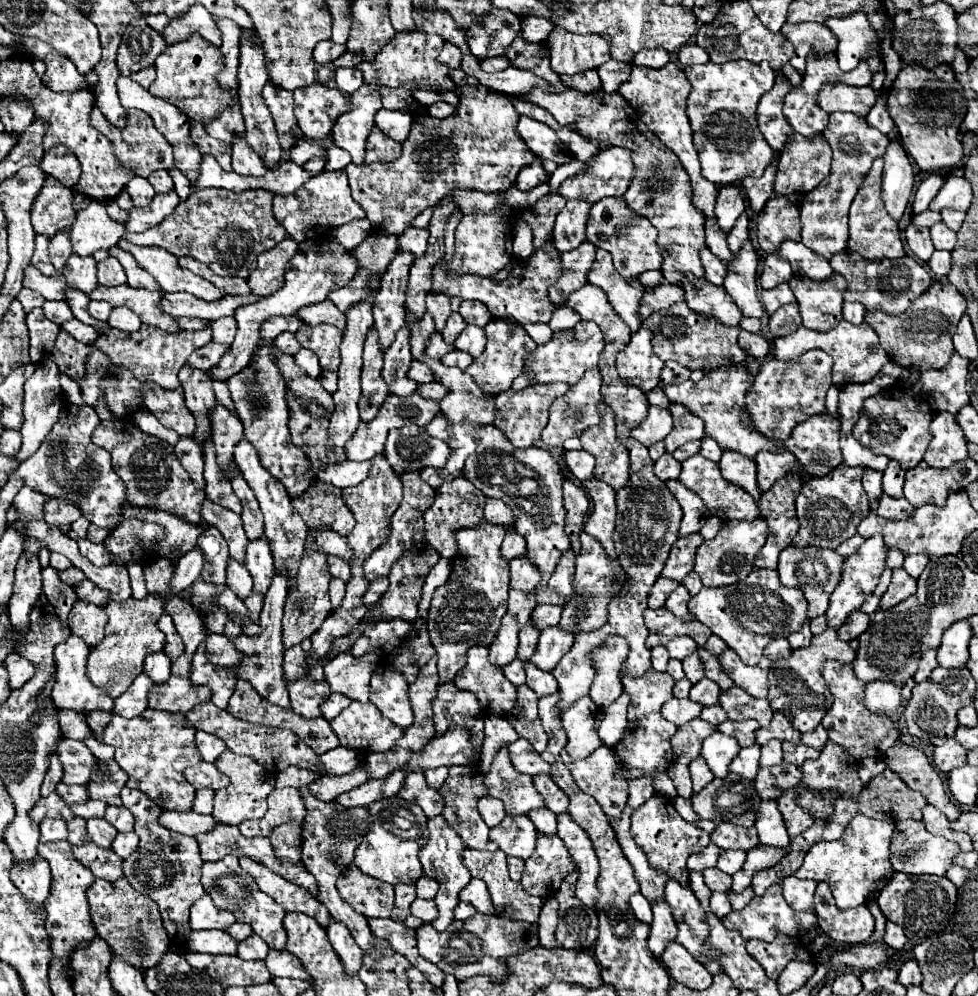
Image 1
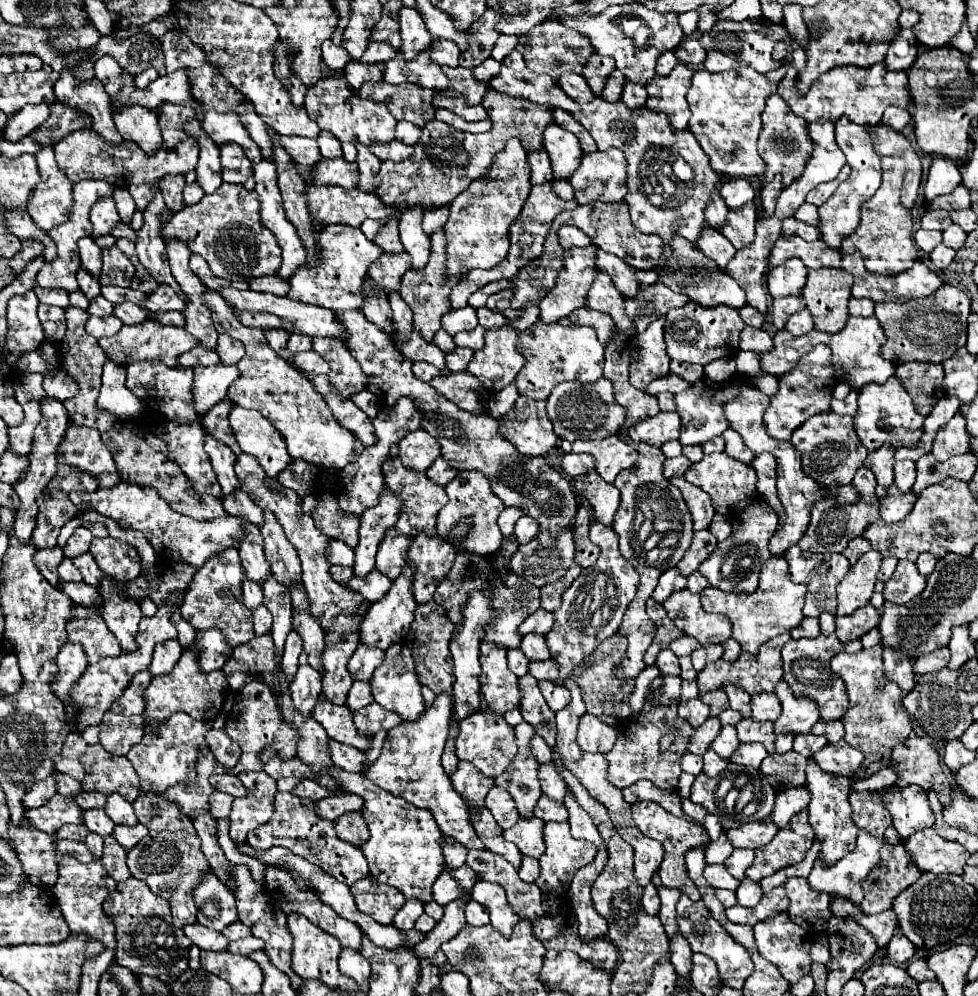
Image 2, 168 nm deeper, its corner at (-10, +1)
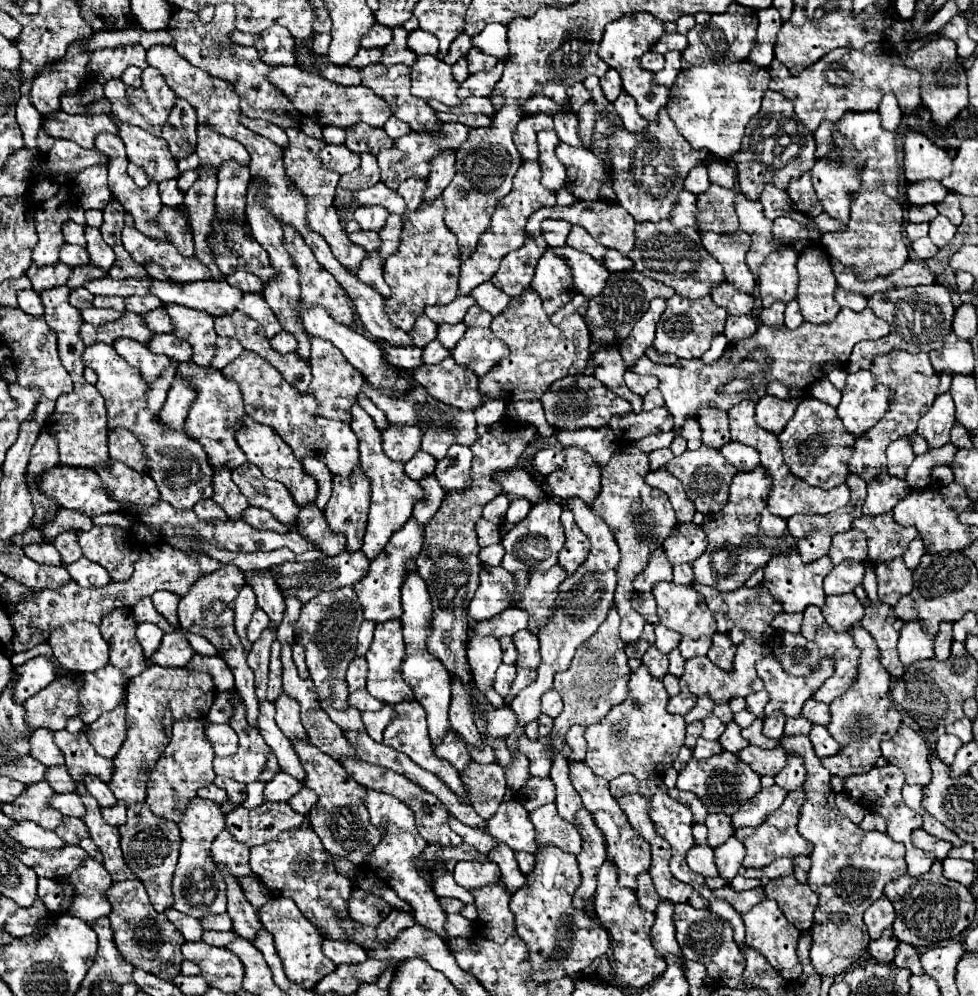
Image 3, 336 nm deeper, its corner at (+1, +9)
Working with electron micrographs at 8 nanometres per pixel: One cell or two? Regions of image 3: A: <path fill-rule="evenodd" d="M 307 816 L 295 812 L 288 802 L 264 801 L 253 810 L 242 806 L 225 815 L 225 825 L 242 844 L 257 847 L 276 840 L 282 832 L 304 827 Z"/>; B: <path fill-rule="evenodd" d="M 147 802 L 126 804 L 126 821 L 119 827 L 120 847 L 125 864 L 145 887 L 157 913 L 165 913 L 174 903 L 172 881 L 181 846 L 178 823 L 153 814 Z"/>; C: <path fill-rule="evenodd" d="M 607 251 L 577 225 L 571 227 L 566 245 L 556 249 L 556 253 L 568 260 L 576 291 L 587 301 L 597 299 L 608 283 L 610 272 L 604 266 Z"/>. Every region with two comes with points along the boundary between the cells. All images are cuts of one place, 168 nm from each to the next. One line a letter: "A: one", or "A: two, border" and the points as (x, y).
A: one
B: one
C: two, border (566, 245), (584, 251), (603, 264)

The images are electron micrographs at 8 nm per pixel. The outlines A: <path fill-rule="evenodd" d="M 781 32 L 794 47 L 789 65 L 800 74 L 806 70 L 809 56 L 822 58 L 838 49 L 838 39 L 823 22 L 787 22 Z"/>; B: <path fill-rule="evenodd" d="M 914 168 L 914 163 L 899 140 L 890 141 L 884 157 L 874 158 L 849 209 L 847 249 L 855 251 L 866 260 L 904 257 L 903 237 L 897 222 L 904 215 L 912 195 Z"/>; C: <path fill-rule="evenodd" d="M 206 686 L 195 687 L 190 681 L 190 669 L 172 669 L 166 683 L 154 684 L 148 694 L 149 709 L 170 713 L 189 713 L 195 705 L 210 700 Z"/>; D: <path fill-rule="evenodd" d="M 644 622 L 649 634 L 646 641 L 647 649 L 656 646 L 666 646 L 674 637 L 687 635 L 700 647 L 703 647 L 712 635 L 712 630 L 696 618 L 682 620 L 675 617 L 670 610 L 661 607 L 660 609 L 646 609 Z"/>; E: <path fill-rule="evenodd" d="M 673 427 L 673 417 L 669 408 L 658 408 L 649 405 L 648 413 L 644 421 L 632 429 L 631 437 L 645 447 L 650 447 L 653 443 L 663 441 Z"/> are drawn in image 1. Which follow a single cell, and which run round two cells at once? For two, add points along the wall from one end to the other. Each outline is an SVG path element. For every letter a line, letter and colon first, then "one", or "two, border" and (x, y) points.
A: one
B: two, border (881, 157), (883, 165), (880, 177), (880, 196), (885, 211), (896, 222)
C: one
D: one
E: one

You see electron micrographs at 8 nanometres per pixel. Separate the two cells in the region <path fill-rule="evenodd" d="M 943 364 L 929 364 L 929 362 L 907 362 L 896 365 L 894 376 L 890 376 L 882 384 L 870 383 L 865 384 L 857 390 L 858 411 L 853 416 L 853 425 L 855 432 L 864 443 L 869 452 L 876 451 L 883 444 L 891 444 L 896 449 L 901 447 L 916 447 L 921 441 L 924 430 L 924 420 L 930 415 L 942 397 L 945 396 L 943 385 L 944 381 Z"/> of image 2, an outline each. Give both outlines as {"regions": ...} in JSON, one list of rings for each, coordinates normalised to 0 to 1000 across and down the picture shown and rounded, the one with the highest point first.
{"regions":[[[[935,362],[916,366],[914,379],[920,382],[929,398],[933,399],[935,411],[947,421],[956,410],[957,405],[967,396],[963,389],[965,377],[964,365]]],[[[910,378],[902,386],[884,386],[876,392],[877,413],[872,418],[874,434],[889,454],[896,453],[903,446],[911,446],[916,451],[937,449],[945,432],[945,419],[935,411],[933,399],[920,382]]]]}

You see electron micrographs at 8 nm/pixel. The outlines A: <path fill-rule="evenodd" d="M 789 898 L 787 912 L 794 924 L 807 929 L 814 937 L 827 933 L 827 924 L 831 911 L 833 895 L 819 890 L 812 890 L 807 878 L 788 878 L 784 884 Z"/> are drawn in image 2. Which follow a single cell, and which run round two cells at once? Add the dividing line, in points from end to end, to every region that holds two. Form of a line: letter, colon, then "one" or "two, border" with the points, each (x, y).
A: one

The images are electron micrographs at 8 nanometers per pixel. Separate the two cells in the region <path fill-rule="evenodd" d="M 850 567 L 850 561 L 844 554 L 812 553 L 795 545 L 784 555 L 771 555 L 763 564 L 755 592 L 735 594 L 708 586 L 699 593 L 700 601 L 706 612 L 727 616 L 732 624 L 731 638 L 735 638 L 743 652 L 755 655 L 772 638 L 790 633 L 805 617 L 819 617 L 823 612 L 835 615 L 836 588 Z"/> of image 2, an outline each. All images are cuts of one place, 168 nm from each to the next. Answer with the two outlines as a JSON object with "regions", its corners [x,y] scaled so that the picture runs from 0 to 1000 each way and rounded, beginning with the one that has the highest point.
{"regions":[[[[813,547],[801,557],[806,566],[808,582],[813,585],[822,585],[825,589],[823,606],[821,609],[822,619],[837,619],[842,614],[854,617],[856,613],[856,588],[865,579],[870,566],[867,560],[860,555],[830,555],[818,551]]],[[[788,557],[784,565],[780,566],[776,587],[772,594],[752,596],[724,588],[715,595],[715,598],[718,610],[722,614],[744,619],[748,627],[747,641],[752,641],[759,654],[772,658],[786,643],[802,636],[808,636],[810,631],[819,627],[819,622],[823,620],[821,609],[824,593],[825,589],[822,585],[813,585],[808,582],[806,566],[801,557]]]]}

